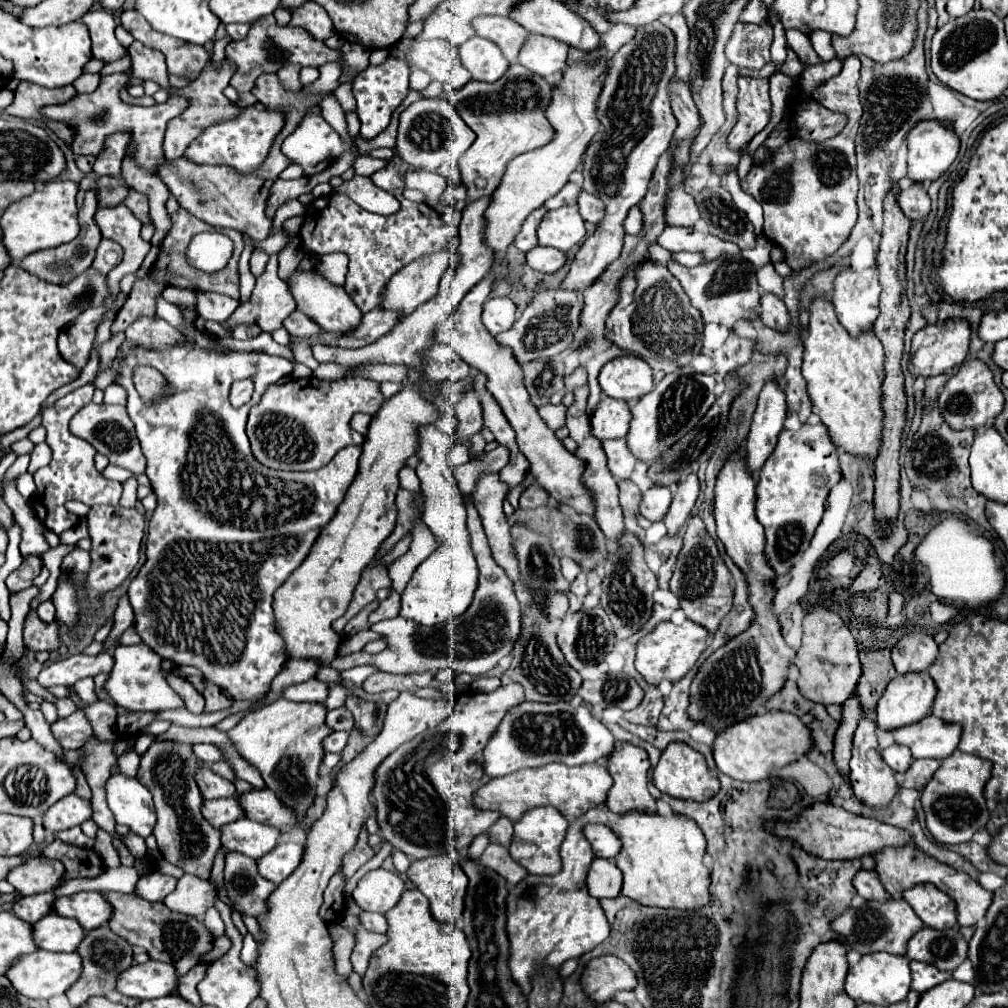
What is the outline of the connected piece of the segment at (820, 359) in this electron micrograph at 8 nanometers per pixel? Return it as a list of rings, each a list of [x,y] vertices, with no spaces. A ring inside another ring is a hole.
[[[816,296],[810,306],[810,320],[808,320],[808,336],[802,342],[804,344],[804,356],[802,356],[802,376],[806,380],[806,390],[812,400],[812,412],[820,416],[822,424],[828,428],[830,438],[836,446],[842,446],[850,454],[858,454],[870,460],[876,460],[882,440],[880,440],[880,430],[882,430],[882,362],[884,362],[884,350],[882,344],[878,342],[876,334],[860,334],[858,338],[850,336],[844,326],[836,320],[832,302],[826,296]]]

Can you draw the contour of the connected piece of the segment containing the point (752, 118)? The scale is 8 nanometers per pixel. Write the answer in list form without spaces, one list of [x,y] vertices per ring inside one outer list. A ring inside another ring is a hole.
[[[740,78],[738,86],[738,122],[728,136],[730,148],[734,150],[750,142],[758,132],[762,132],[772,112],[768,96],[768,78]]]

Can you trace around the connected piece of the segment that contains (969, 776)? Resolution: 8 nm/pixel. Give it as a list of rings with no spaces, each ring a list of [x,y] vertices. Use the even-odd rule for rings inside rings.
[[[956,750],[946,762],[940,764],[934,778],[922,792],[922,808],[926,812],[926,826],[932,838],[940,844],[962,844],[970,842],[974,832],[986,826],[990,812],[986,808],[984,786],[990,780],[992,766],[978,756]]]

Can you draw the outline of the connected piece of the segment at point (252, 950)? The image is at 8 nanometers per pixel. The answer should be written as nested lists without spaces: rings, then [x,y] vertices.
[[[250,932],[244,936],[242,960],[244,960],[246,964],[254,964],[254,960],[256,960],[256,940],[254,940],[254,936],[252,936]]]

